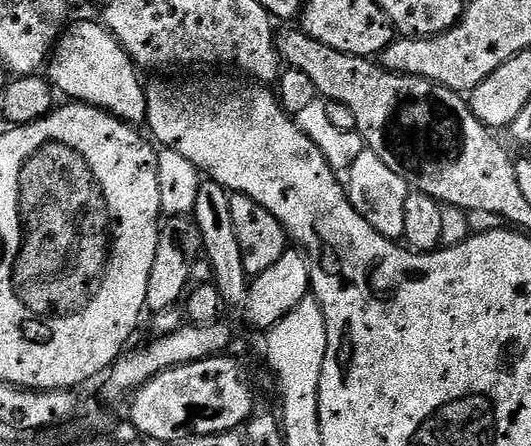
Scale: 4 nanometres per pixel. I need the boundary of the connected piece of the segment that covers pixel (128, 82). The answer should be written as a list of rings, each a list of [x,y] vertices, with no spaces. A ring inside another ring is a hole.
[[[101,22],[67,26],[48,60],[49,71],[49,82],[57,90],[59,87],[67,100],[99,107],[131,125],[145,124],[146,87],[138,80],[139,68],[134,66],[118,38]]]

